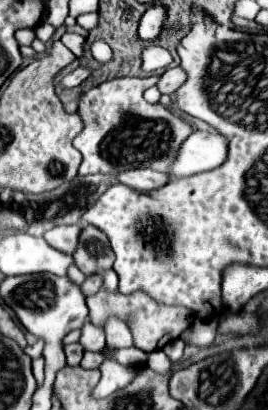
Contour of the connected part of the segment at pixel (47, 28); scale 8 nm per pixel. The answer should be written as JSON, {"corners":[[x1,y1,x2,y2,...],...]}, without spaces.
{"corners":[[41,20,33,30,35,30,35,36,37,36,41,42,49,44,49,42,51,42,51,36,53,36,53,32,55,32,55,26,51,26,51,24,47,24,47,22]]}

